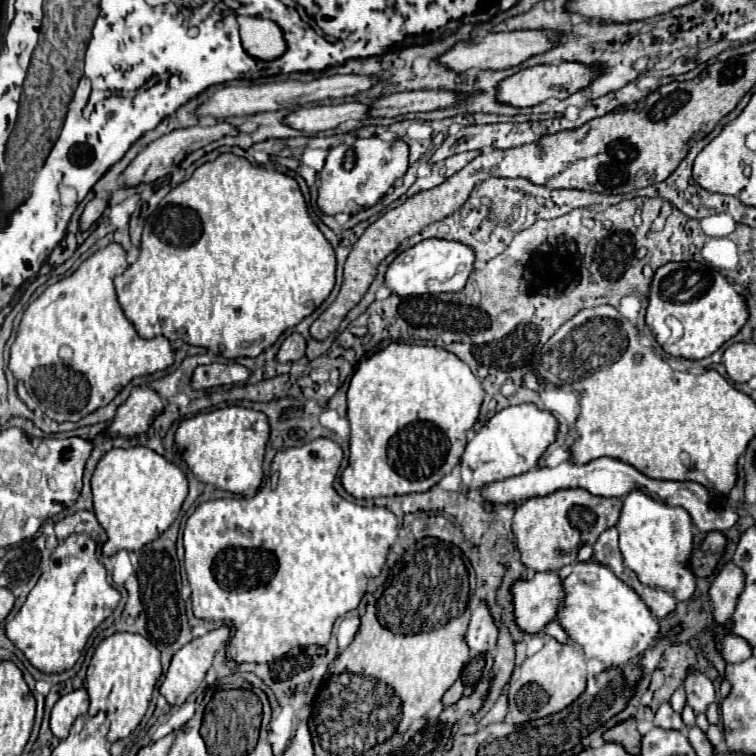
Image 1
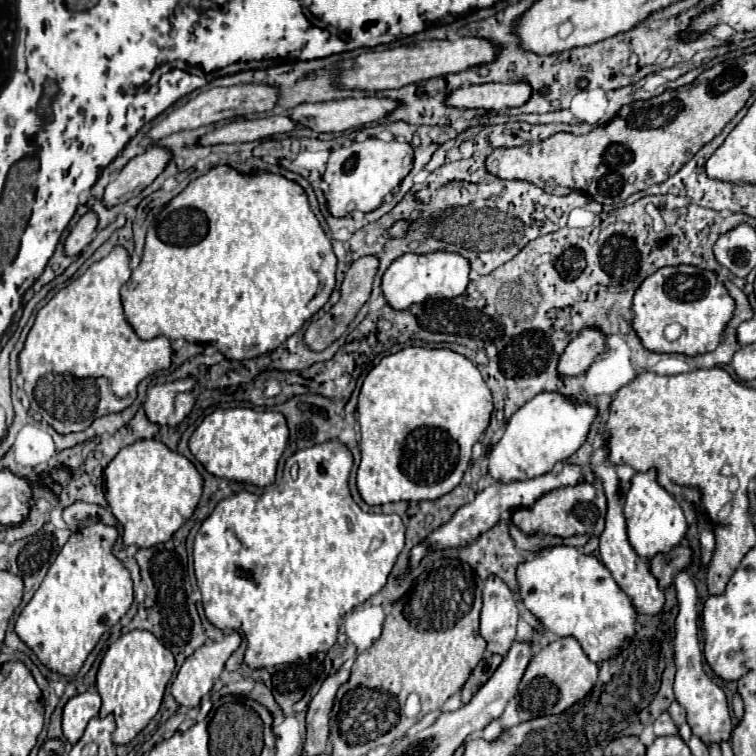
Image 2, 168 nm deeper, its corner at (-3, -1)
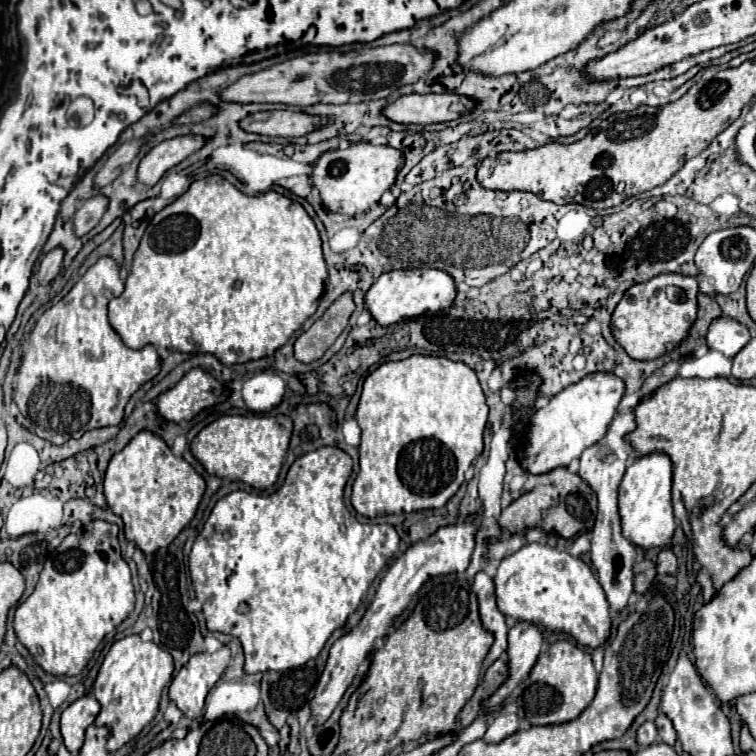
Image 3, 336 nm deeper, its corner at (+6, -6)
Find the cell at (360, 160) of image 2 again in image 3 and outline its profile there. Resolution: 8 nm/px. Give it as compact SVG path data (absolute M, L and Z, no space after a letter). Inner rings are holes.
M352 143L348 149L334 149L320 155L314 165L312 183L320 191L320 199L328 211L354 217L380 201L382 193L394 185L402 163L404 159L400 149L390 145Z

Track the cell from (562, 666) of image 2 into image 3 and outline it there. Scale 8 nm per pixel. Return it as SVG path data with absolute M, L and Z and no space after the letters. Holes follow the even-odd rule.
M556 641L540 653L534 669L520 685L518 715L530 725L554 725L564 723L580 715L580 711L594 699L598 673L590 655L572 641Z

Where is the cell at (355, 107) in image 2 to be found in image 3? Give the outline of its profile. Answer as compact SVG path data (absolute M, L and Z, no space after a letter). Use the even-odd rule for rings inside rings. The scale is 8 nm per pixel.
M278 109L278 111L266 111L266 113L254 113L246 117L240 127L250 133L260 135L280 135L280 137L304 137L324 125L324 117L310 115L304 111L290 111L290 109Z

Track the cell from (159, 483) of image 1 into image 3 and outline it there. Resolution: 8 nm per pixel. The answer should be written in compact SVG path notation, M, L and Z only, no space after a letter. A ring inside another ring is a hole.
M140 431L120 453L112 455L108 469L104 473L104 497L108 507L114 515L122 517L124 521L124 537L126 541L134 541L136 547L144 553L154 553L160 547L168 547L174 537L192 521L198 503L204 495L206 483L204 479L194 471L192 465L188 465L182 457L176 457L170 447L150 431Z

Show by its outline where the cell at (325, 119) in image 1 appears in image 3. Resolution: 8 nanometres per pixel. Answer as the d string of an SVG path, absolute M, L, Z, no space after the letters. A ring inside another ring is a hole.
M184 135L184 137L174 137L170 141L162 141L142 159L138 167L138 183L156 185L158 179L168 169L184 161L194 151L202 149L206 143L208 139L202 135Z

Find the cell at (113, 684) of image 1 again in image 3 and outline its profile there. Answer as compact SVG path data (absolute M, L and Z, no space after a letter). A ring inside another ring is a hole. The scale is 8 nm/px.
M138 635L122 637L110 647L94 681L94 695L102 705L94 725L104 725L110 729L110 737L106 743L108 751L116 751L126 745L154 719L162 689L170 685L172 673L172 655L168 655L168 651L160 649L152 641L140 641Z

